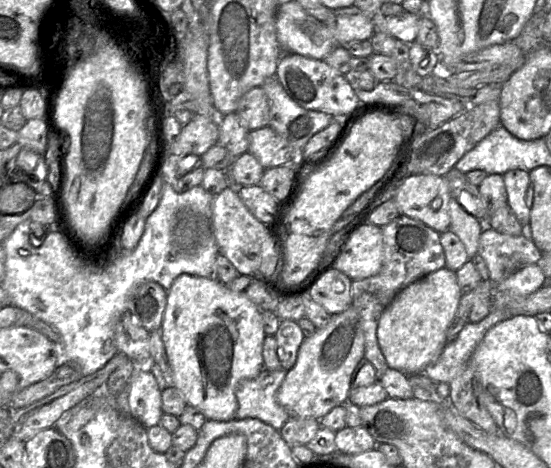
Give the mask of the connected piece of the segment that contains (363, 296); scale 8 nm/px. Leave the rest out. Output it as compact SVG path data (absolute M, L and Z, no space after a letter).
M399 215L381 227L381 231L384 259L380 272L371 277L353 280L351 283L351 306L359 314L365 336L364 360L375 367L378 378L389 368L377 339L377 327L381 314L403 288L429 273L445 267L445 255L440 244L440 233L421 221Z

